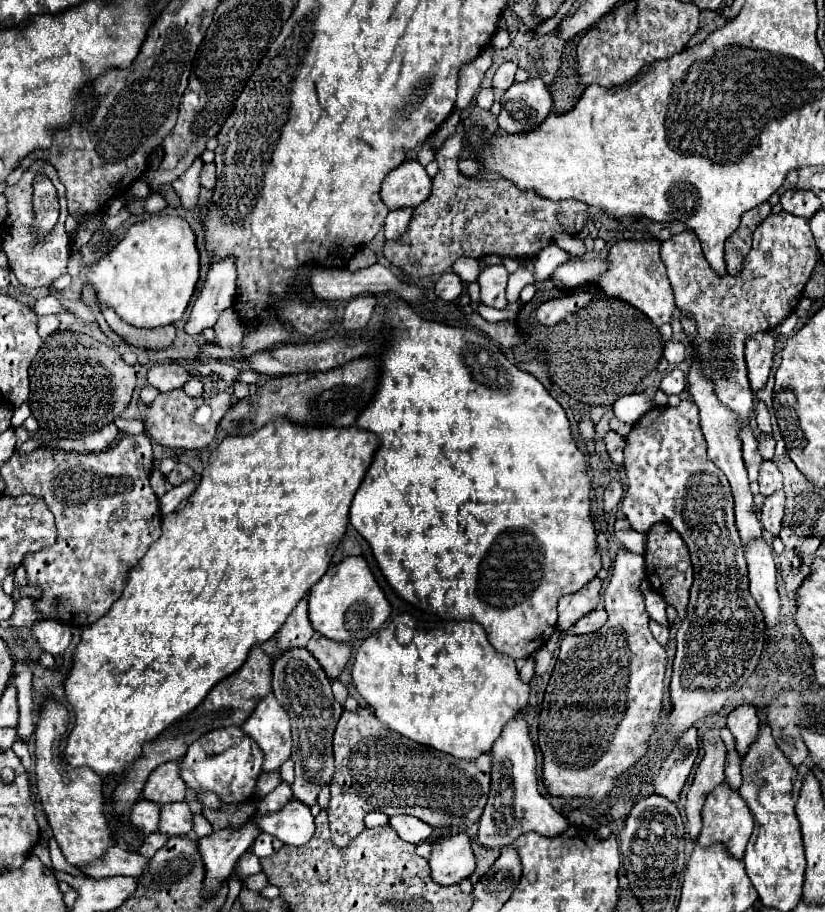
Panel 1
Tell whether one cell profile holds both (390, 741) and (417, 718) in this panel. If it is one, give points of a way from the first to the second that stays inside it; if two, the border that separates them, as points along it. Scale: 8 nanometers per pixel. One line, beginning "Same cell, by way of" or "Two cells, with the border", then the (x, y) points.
Two cells, with the border (366, 705), (375, 712), (379, 721), (388, 725), (392, 730), (403, 735), (403, 737), (456, 757)

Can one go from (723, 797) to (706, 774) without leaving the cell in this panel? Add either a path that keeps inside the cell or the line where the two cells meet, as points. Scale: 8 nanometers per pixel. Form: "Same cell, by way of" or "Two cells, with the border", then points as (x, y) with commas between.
Two cells, with the border (695, 842), (702, 827), (703, 805), (709, 793), (725, 782)

